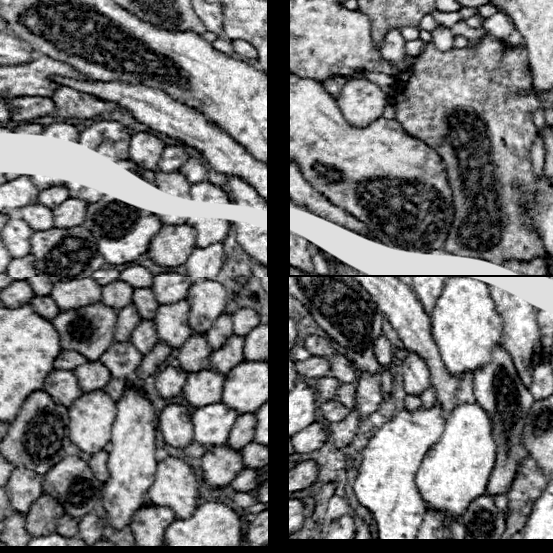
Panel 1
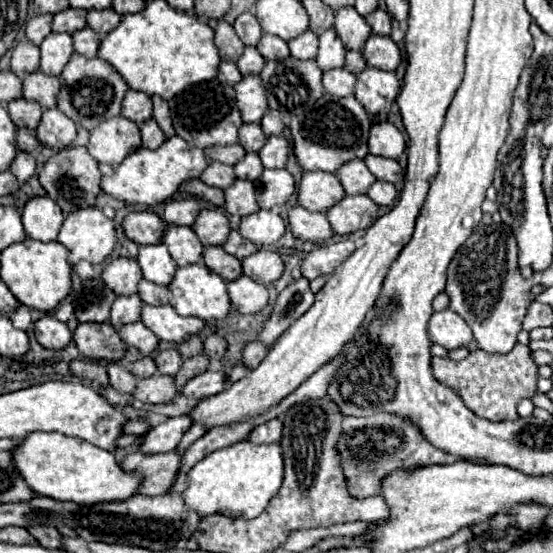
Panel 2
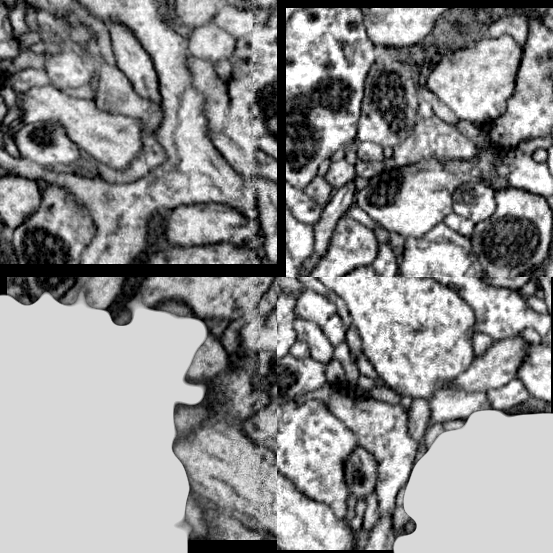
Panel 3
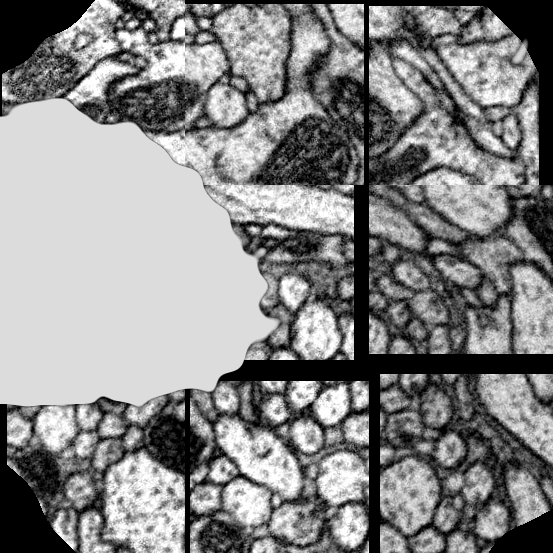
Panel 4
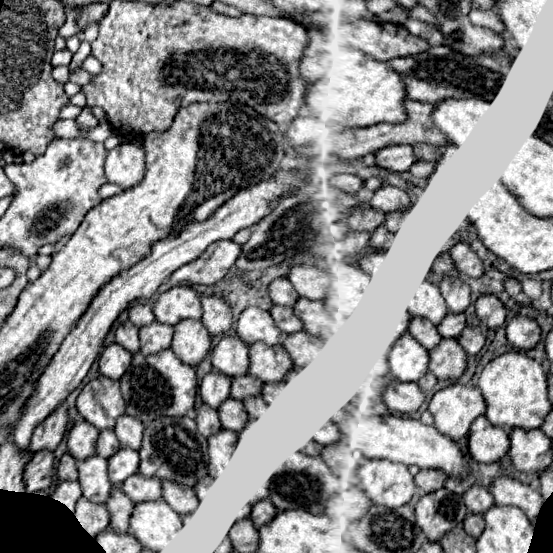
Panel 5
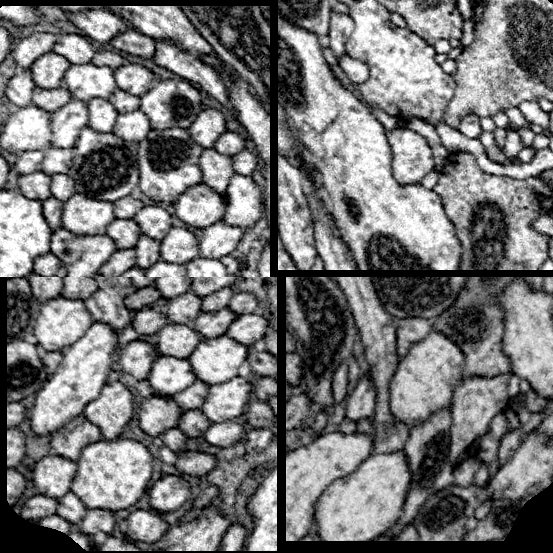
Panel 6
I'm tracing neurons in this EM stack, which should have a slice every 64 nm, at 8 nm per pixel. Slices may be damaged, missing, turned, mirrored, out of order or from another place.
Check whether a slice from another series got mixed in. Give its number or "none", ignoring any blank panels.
3

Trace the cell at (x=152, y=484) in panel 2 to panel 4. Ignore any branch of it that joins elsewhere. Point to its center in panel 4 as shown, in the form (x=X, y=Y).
(x=491, y=256)

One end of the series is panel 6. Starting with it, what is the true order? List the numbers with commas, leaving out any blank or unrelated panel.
6, 1, 5, 4, 2

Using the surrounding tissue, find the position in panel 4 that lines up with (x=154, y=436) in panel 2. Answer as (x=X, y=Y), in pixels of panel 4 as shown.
(x=475, y=286)

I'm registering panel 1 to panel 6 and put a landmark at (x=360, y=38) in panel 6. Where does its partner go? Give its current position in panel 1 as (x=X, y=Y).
(x=236, y=22)

